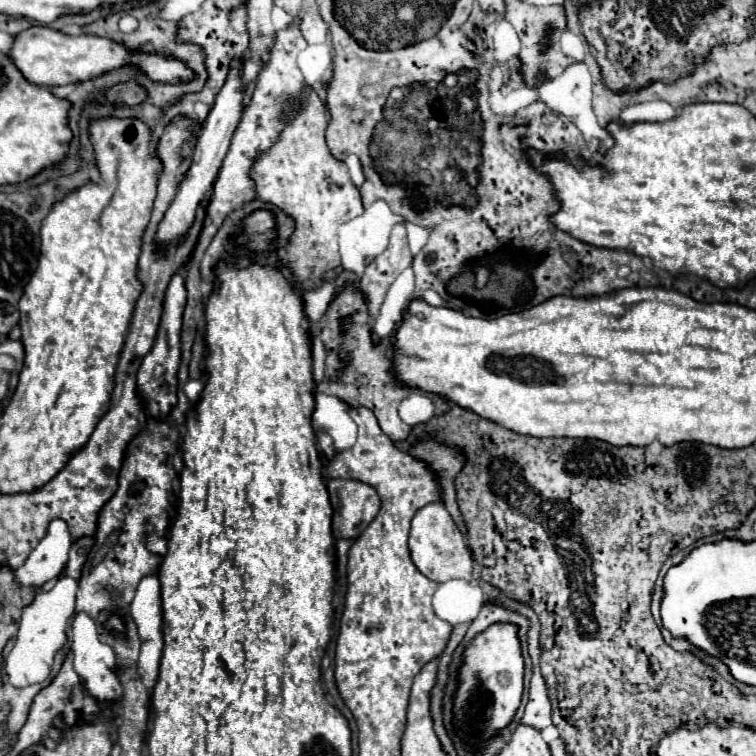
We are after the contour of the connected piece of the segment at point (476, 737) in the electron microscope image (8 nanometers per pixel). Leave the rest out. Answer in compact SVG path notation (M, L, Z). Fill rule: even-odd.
M492 624L464 650L460 686L454 698L454 730L468 744L478 744L502 730L516 714L524 692L524 660L516 626Z

